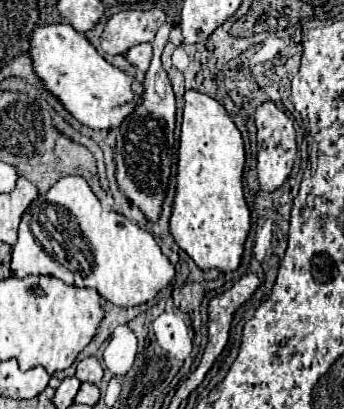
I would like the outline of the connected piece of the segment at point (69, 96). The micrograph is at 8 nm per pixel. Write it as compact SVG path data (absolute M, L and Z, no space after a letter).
M57 23L57 25L41 25L33 33L31 39L31 59L35 73L43 79L45 87L61 99L65 109L83 125L91 129L111 131L117 129L123 119L131 113L125 113L127 105L139 105L143 95L143 83L113 67L109 61L105 61L97 49L89 43L85 33L75 31L69 23Z

